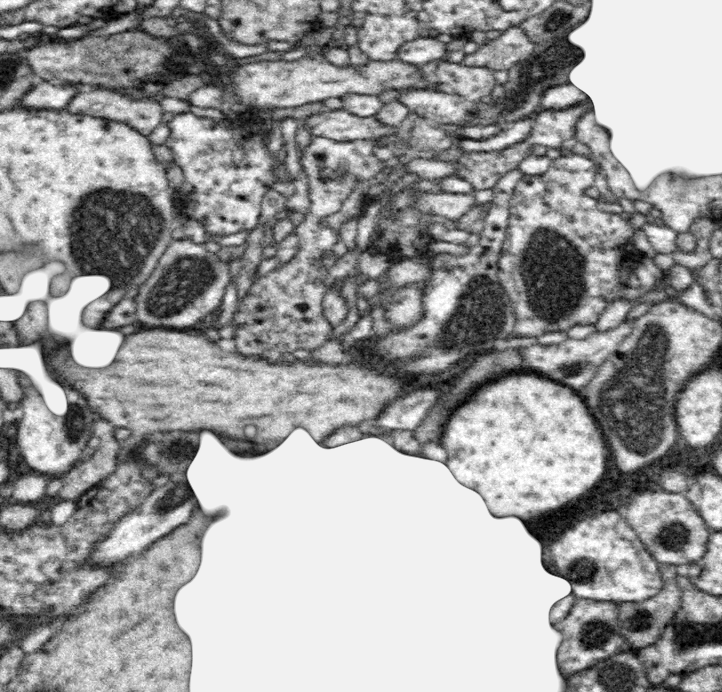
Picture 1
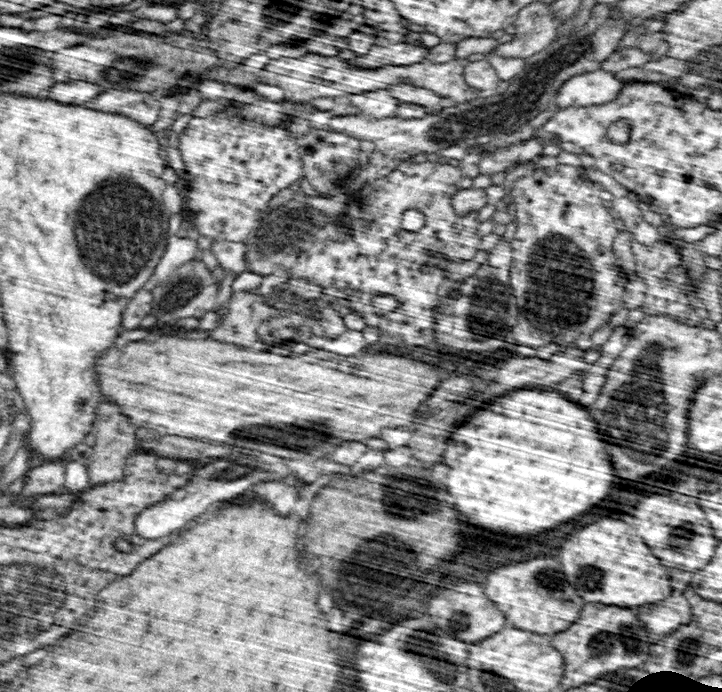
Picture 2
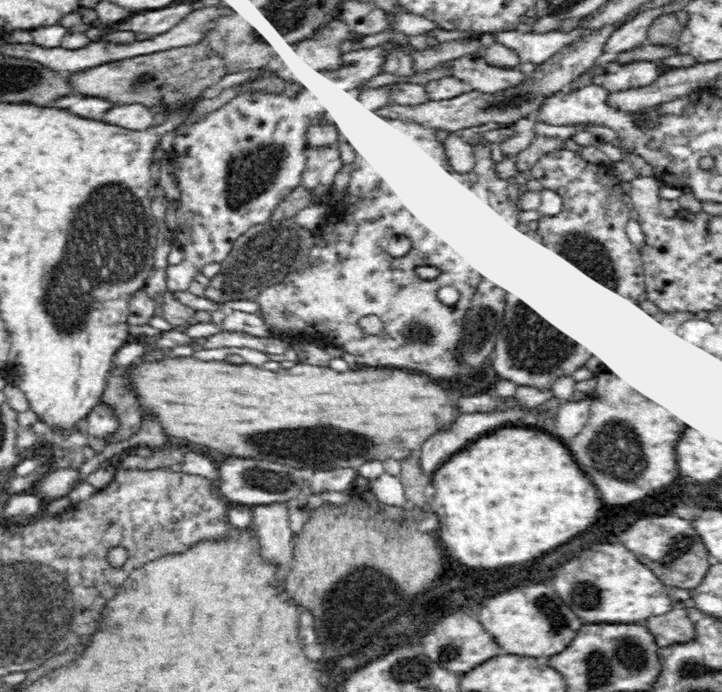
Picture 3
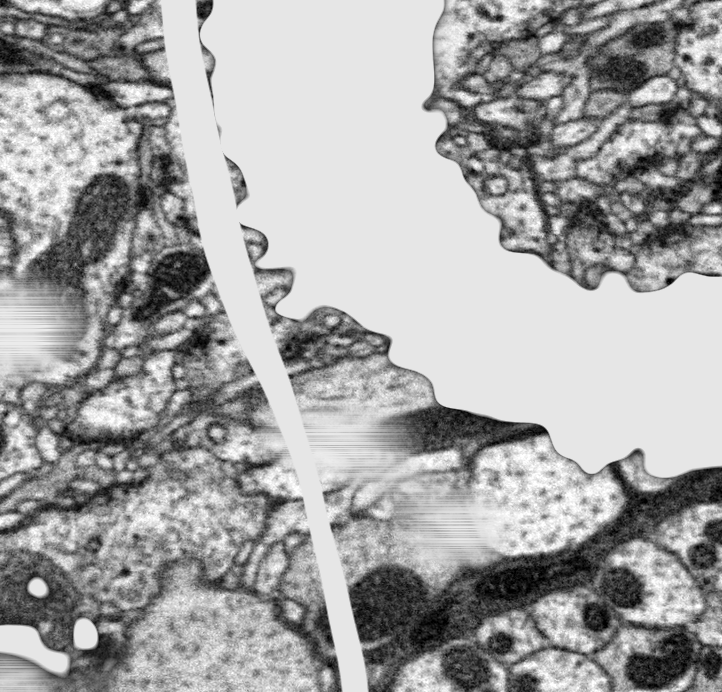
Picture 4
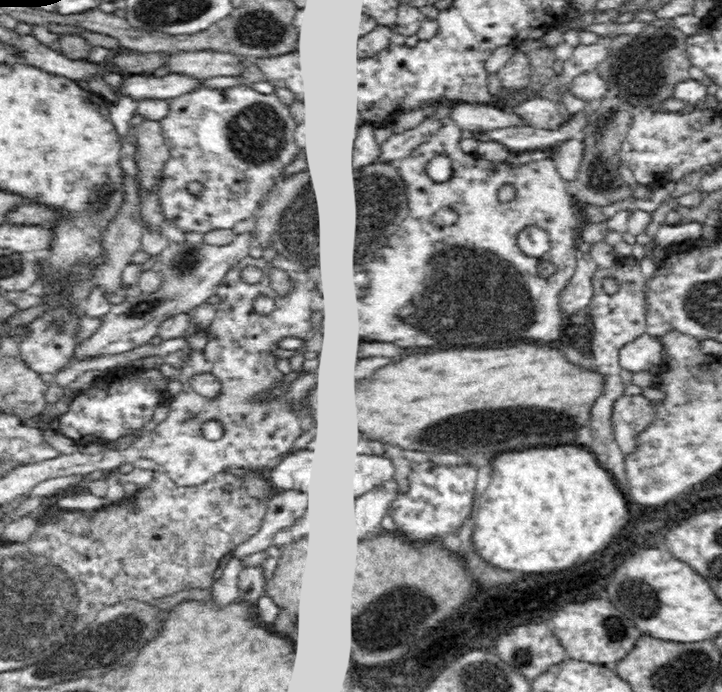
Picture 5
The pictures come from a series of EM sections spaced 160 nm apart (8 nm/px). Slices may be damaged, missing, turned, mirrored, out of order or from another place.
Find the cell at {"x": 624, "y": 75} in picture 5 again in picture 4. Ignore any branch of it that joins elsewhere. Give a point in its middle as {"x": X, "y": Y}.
{"x": 647, "y": 52}

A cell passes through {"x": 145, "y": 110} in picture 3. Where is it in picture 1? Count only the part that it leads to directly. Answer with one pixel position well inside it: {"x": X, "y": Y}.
{"x": 144, "y": 115}

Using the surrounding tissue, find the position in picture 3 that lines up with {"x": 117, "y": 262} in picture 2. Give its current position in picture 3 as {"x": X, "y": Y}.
{"x": 110, "y": 270}

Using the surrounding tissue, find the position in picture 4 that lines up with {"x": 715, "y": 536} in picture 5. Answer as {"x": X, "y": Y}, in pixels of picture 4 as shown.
{"x": 711, "y": 533}

